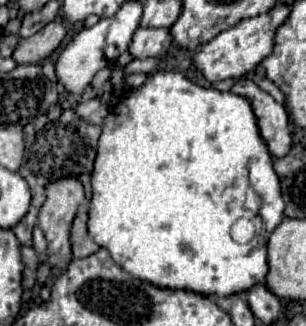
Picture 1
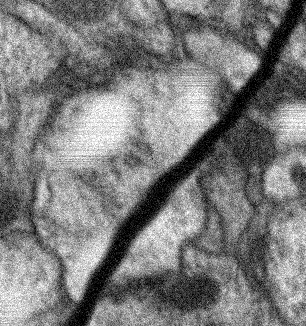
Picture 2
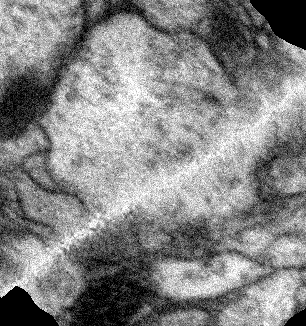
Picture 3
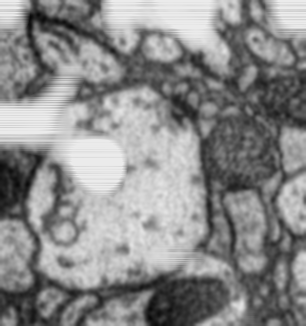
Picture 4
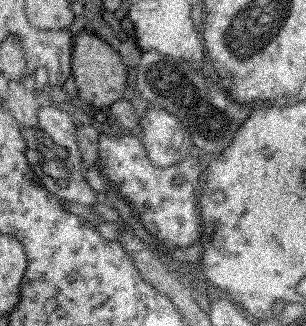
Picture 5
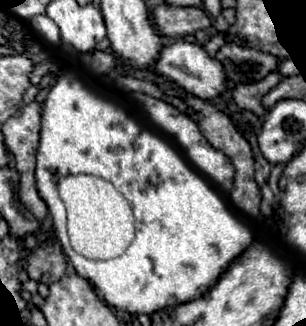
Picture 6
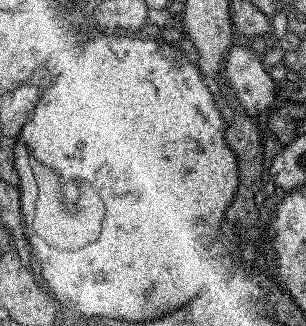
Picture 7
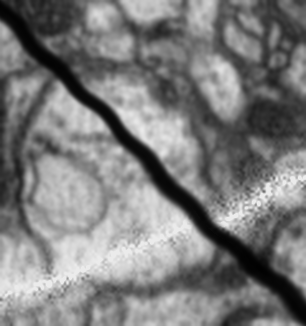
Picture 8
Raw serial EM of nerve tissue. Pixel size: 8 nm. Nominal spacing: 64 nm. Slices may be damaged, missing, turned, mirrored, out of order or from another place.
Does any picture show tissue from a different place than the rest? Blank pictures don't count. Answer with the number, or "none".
5

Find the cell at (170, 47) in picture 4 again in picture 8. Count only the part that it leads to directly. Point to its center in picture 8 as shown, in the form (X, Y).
(118, 48)

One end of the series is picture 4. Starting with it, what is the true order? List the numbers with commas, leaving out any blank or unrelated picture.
4, 1, 3, 2, 8, 6, 7

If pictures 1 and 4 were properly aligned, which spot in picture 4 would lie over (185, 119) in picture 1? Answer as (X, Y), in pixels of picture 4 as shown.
(120, 119)

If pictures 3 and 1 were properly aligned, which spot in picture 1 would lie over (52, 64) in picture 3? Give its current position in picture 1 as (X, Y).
(167, 303)

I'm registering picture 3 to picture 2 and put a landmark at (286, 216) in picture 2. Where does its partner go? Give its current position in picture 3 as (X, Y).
(3, 237)

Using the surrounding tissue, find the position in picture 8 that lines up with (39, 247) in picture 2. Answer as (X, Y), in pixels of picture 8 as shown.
(26, 231)

